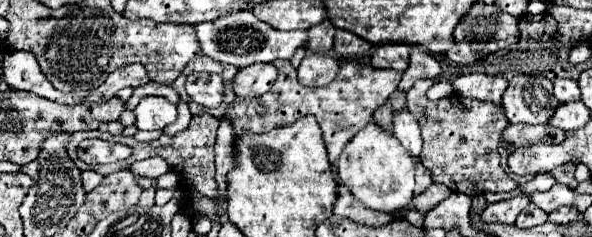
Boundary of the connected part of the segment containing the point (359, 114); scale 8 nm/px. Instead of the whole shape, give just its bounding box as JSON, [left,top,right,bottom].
[224,59,402,167]

